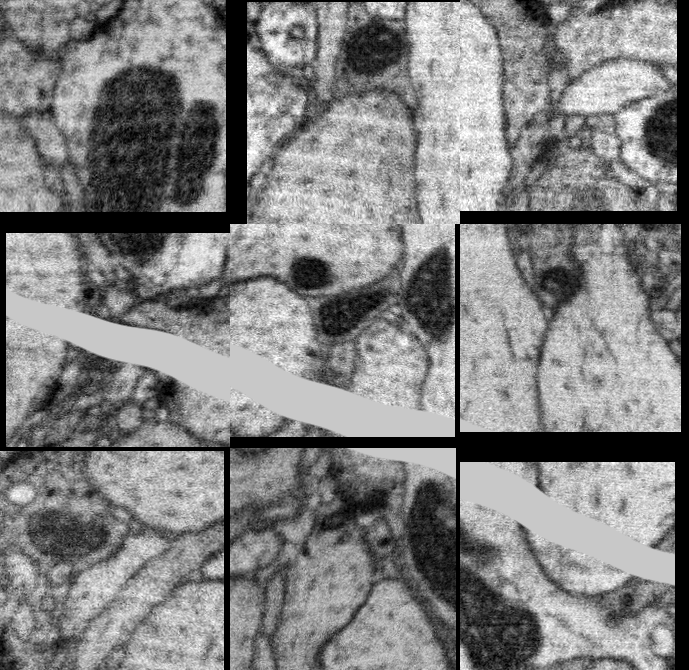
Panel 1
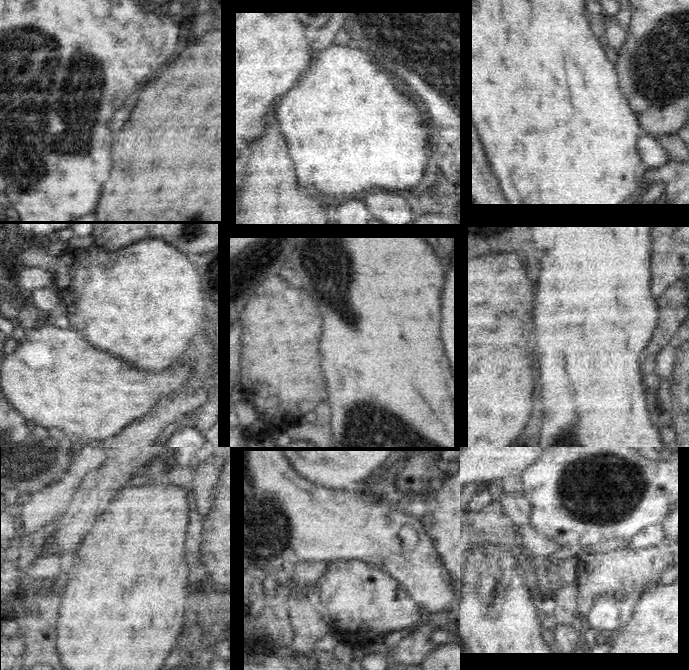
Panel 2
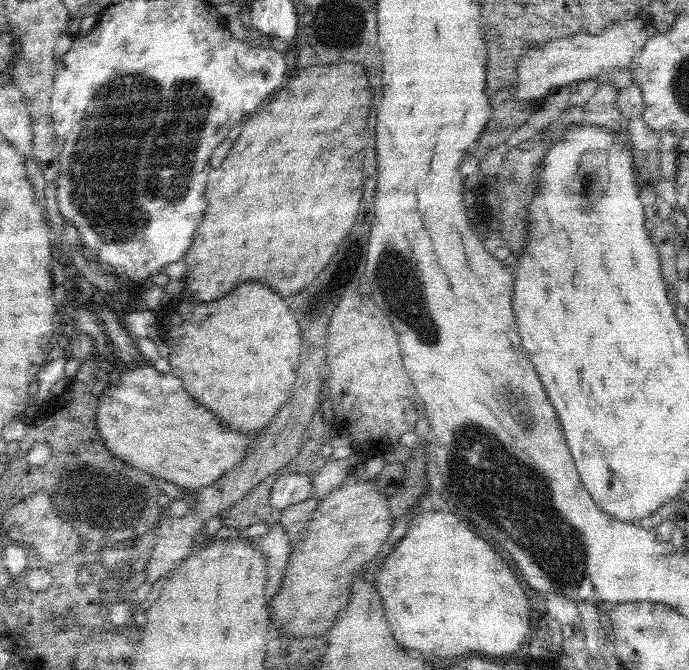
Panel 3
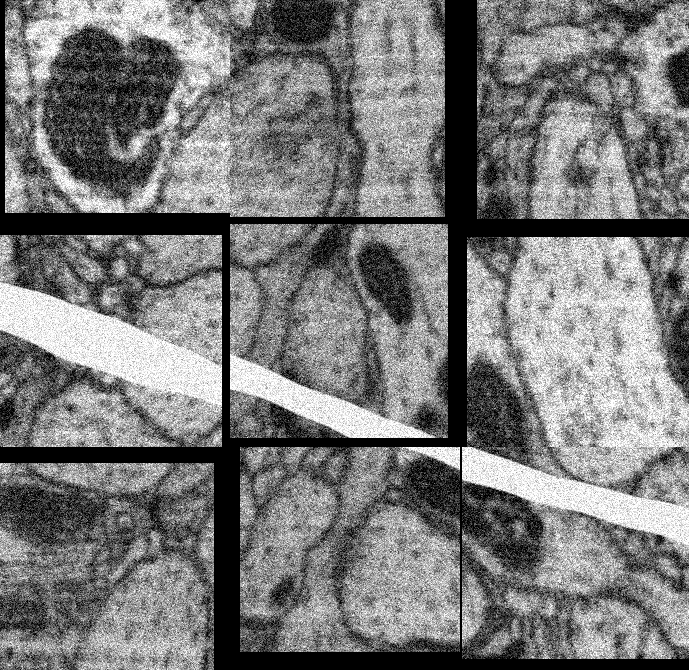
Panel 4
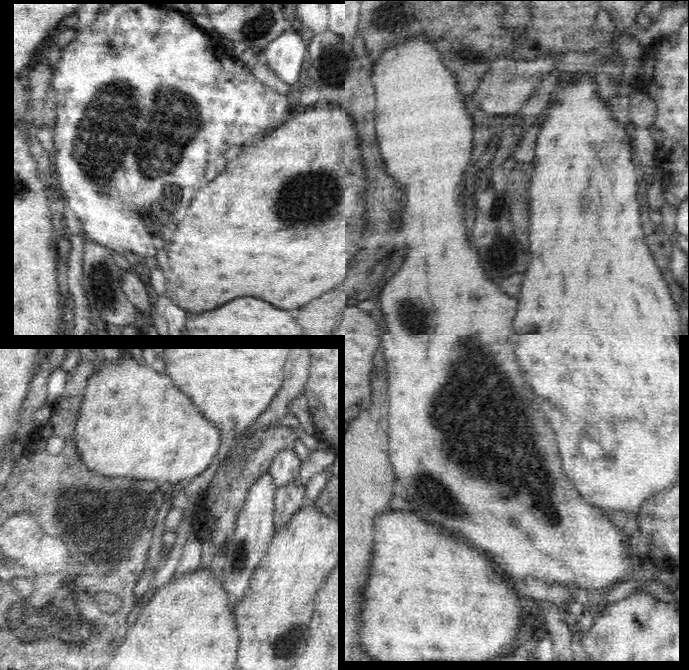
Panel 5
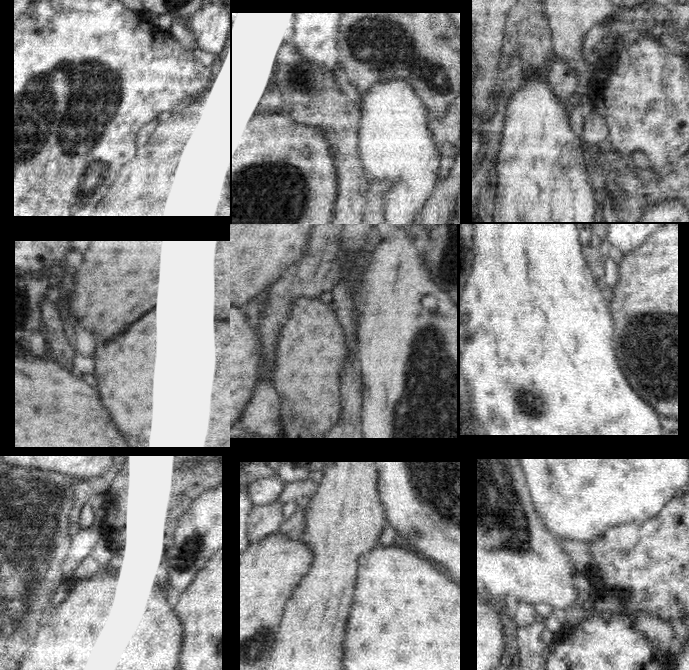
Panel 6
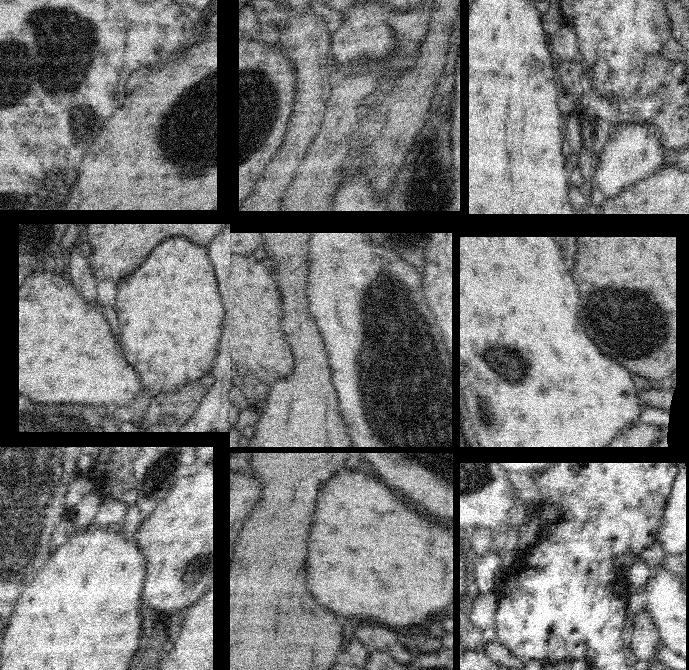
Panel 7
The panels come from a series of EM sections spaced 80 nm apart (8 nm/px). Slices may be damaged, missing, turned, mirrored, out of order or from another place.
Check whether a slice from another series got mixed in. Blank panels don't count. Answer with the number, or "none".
none

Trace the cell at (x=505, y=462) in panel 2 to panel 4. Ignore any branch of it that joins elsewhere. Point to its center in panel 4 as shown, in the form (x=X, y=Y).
(x=525, y=54)

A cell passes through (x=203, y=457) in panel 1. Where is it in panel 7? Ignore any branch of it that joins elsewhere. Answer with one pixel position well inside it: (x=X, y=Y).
(x=54, y=348)

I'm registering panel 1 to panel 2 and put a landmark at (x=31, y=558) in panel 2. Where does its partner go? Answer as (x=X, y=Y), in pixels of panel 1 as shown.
(x=77, y=639)

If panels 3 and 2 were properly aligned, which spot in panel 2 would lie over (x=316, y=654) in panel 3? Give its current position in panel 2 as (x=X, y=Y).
(x=224, y=615)

